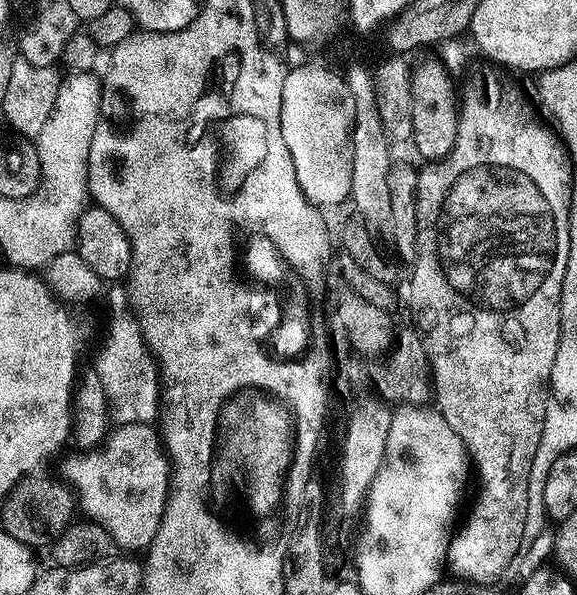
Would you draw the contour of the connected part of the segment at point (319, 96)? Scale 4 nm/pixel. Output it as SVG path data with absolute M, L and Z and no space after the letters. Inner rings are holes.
M315 61L287 69L285 87L281 87L281 135L285 139L285 147L289 147L293 171L297 171L297 183L310 205L339 205L350 198L353 177L351 125L354 122L353 97L342 72L334 73L329 66L318 65Z

